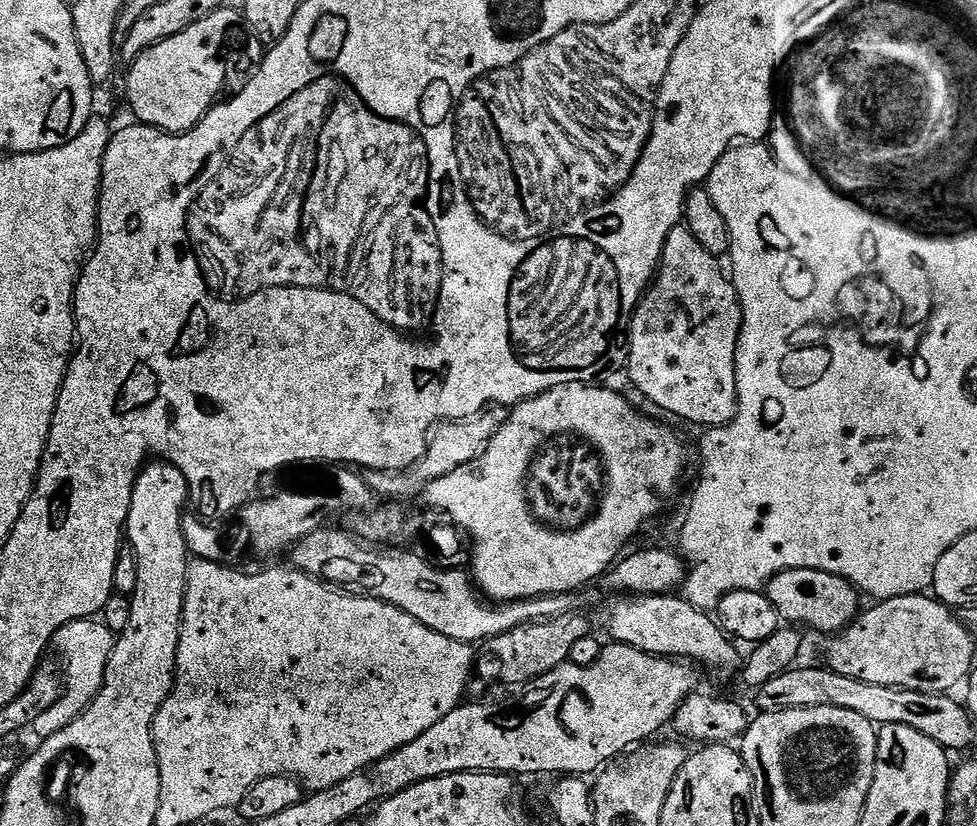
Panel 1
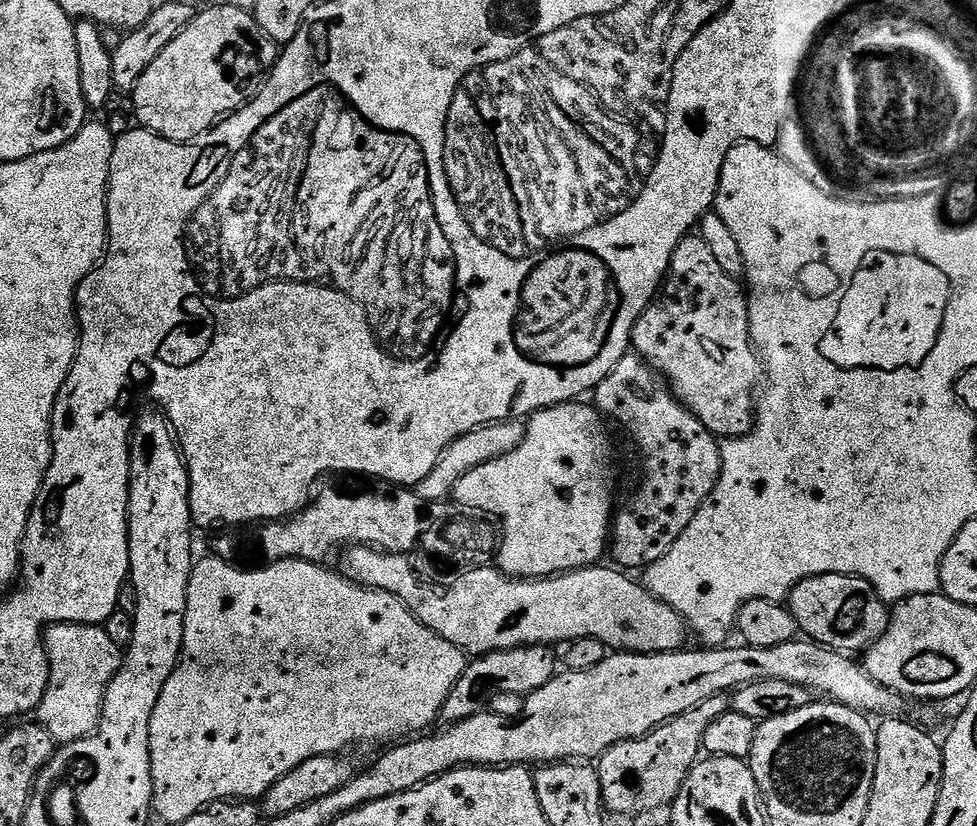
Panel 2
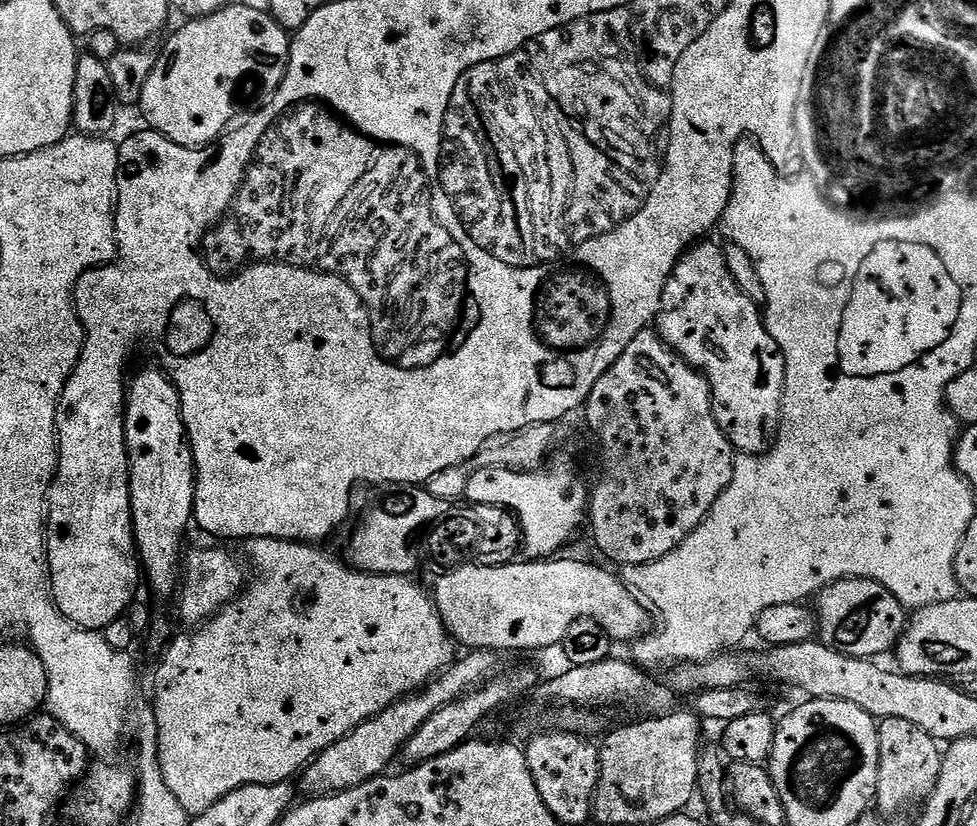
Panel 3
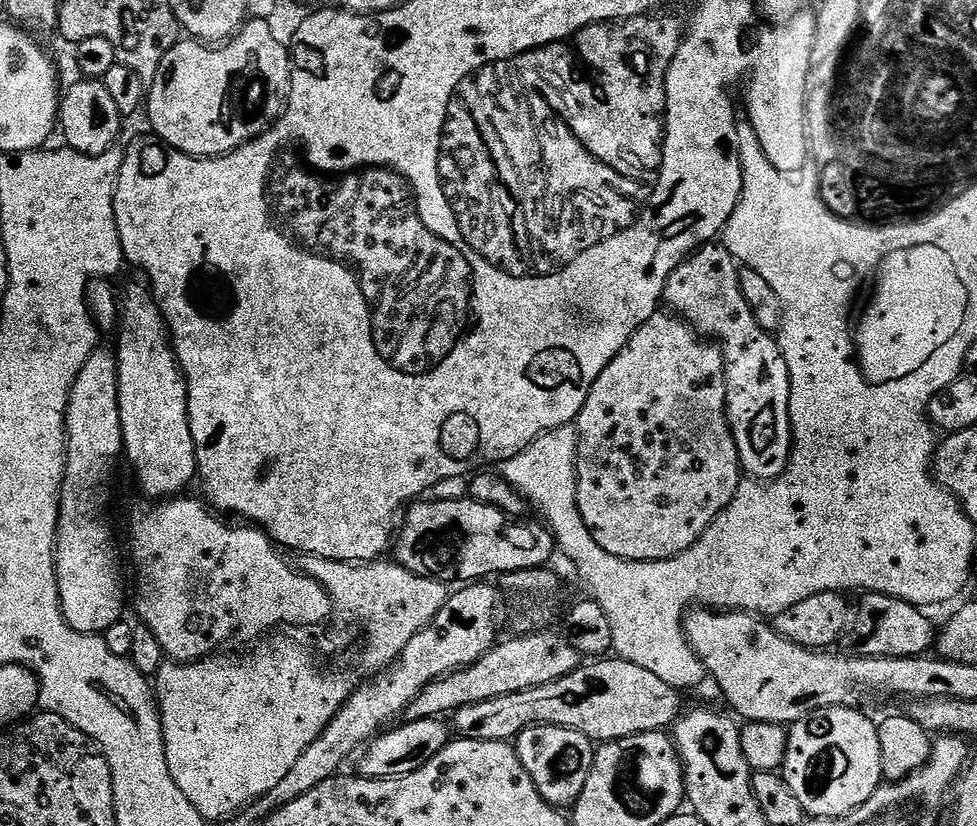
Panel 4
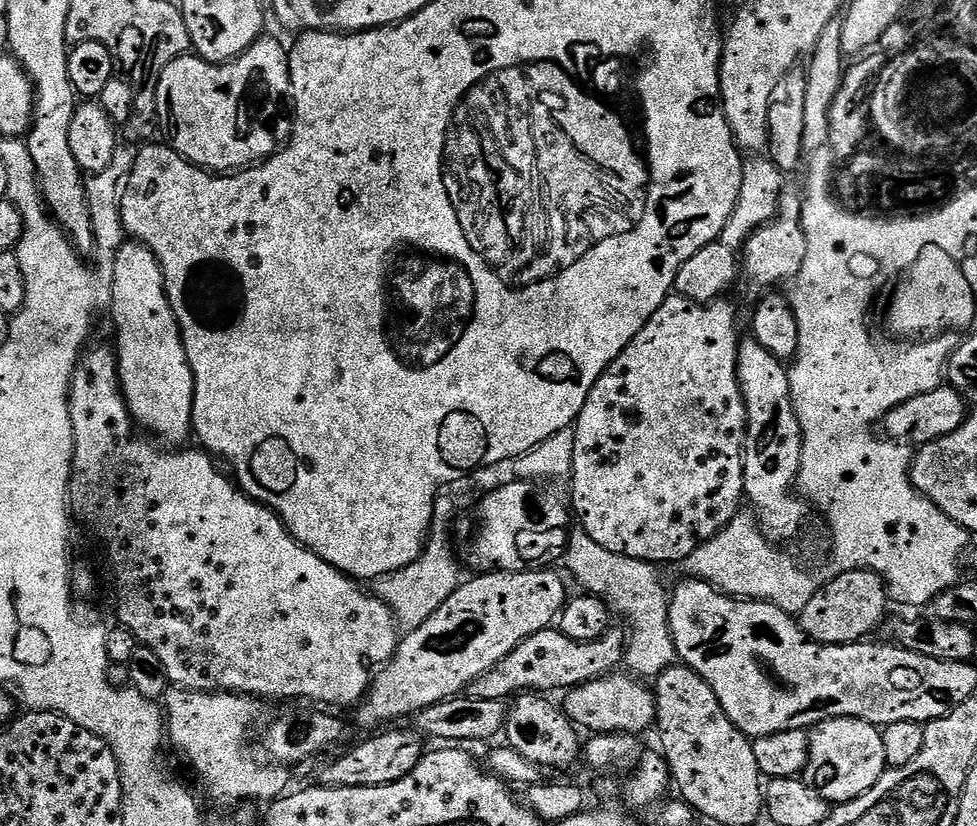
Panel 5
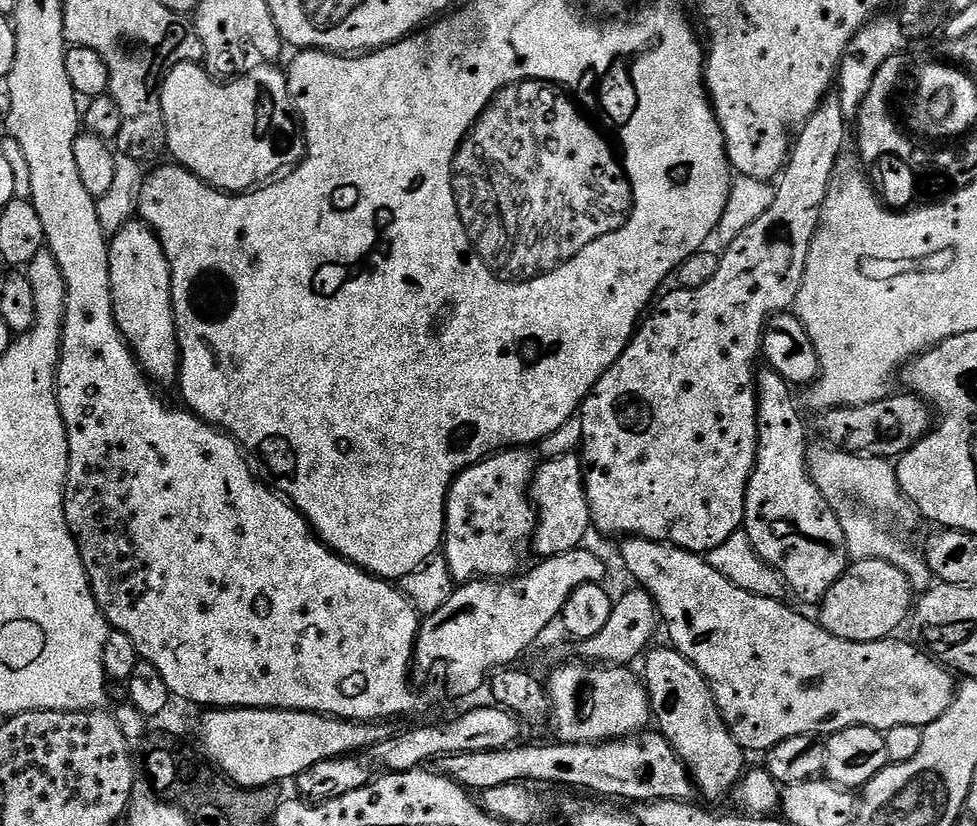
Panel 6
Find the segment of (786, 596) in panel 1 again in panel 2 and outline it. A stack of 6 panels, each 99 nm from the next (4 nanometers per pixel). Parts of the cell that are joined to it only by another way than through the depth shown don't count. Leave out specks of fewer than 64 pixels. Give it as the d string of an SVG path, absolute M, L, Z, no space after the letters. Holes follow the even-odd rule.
M822 574L798 582L788 595L786 606L794 614L797 629L807 639L845 654L860 654L871 648L888 628L890 615L889 605L870 582L846 574Z

